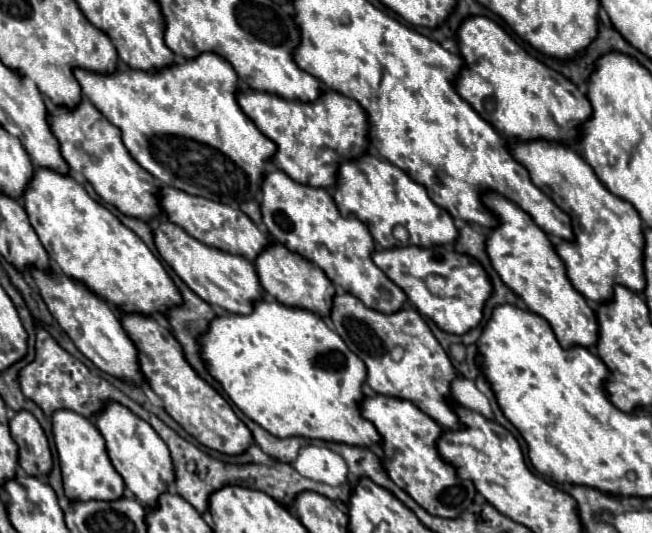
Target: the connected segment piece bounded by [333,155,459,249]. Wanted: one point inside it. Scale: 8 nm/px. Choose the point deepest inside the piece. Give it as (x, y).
(382, 196)

